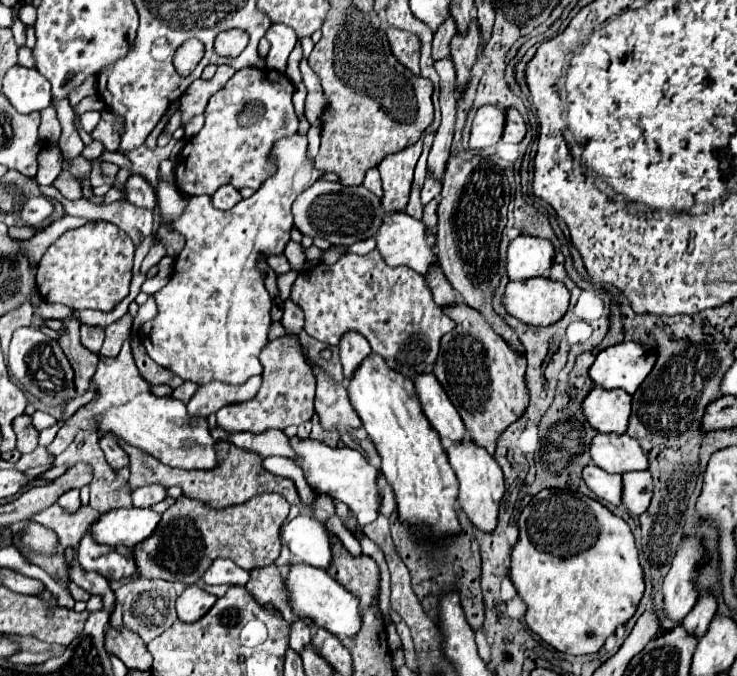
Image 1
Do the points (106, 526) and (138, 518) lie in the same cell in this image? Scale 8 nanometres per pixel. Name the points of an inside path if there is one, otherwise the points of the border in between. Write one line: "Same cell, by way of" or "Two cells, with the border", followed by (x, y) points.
Same cell, by way of (122, 523)

